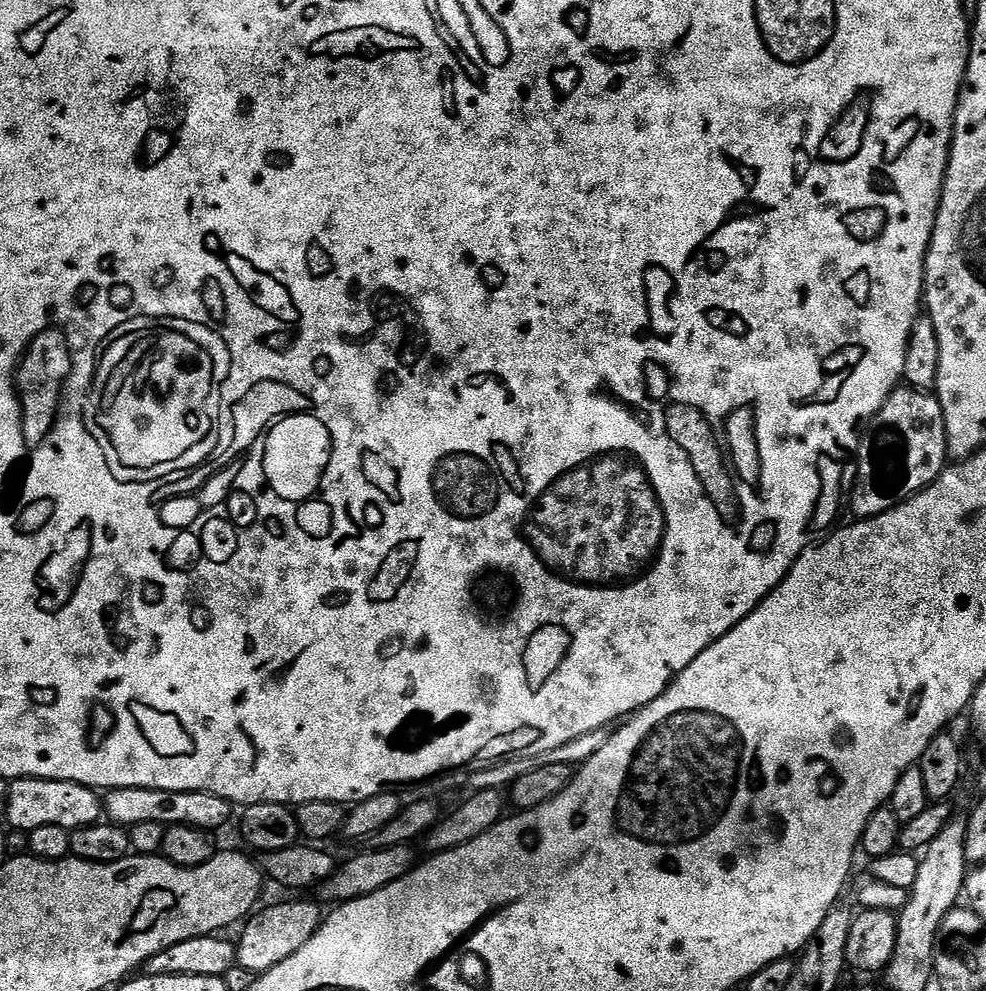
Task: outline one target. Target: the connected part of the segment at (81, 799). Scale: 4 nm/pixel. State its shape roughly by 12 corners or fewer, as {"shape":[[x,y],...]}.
{"shape":[[14,780],[6,823],[69,830],[97,823],[102,800],[69,780]]}

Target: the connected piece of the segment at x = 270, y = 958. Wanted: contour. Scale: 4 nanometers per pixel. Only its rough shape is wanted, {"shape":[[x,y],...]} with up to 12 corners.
{"shape":[[308,900],[253,911],[237,965],[259,974],[298,954],[320,928]]}

